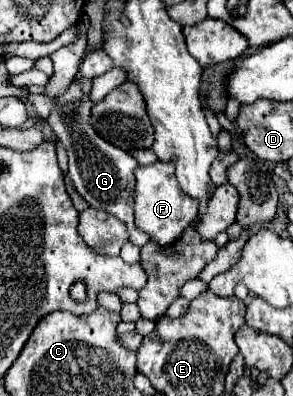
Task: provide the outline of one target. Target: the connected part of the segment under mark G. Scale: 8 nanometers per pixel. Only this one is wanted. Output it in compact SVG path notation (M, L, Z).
M89 52L81 64L77 78L71 82L71 86L63 94L55 96L55 104L53 104L53 110L47 118L47 124L55 132L57 142L63 144L63 148L67 150L69 176L75 184L75 190L89 202L89 206L105 210L105 212L117 216L119 220L123 220L129 228L129 234L131 234L129 240L135 246L143 248L149 242L149 236L143 236L143 232L139 232L135 228L135 224L133 224L133 200L131 200L133 188L135 188L133 172L139 164L129 152L109 144L93 130L93 126L89 122L93 102L91 102L89 92L87 94L83 92L83 80L95 80L97 76L105 74L111 68L113 68L113 60L105 52Z

